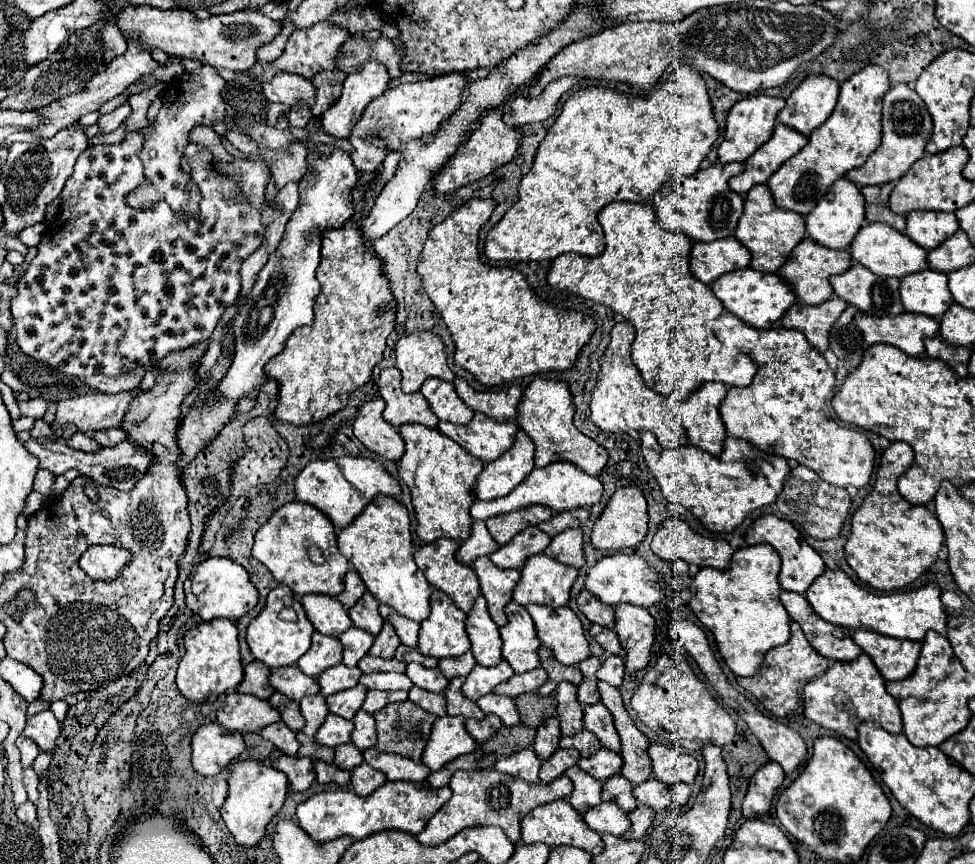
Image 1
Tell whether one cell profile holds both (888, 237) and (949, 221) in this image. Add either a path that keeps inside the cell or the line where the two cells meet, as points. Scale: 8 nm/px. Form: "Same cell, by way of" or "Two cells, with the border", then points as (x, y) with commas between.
Two cells, with the border (905, 233), (906, 236), (908, 236), (908, 238), (911, 238), (914, 242), (916, 242), (916, 244), (919, 244), (922, 248), (925, 248), (929, 251)

